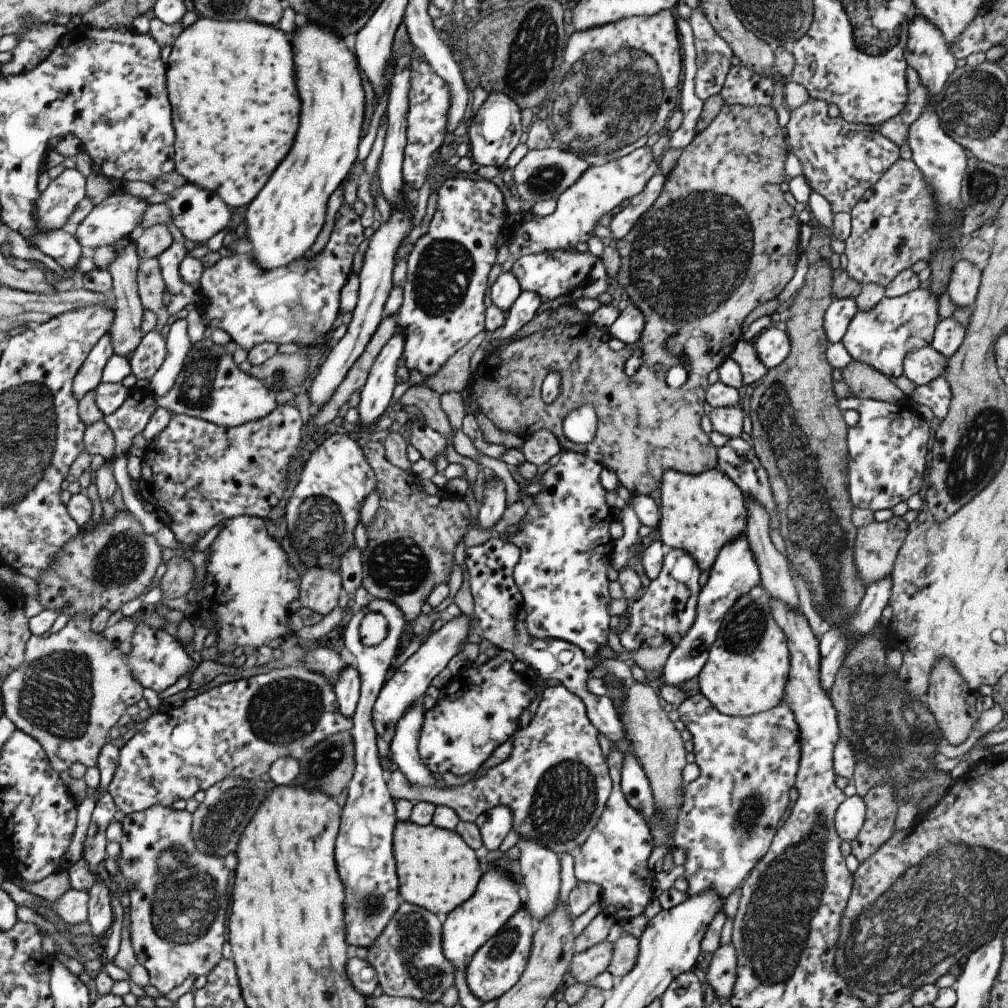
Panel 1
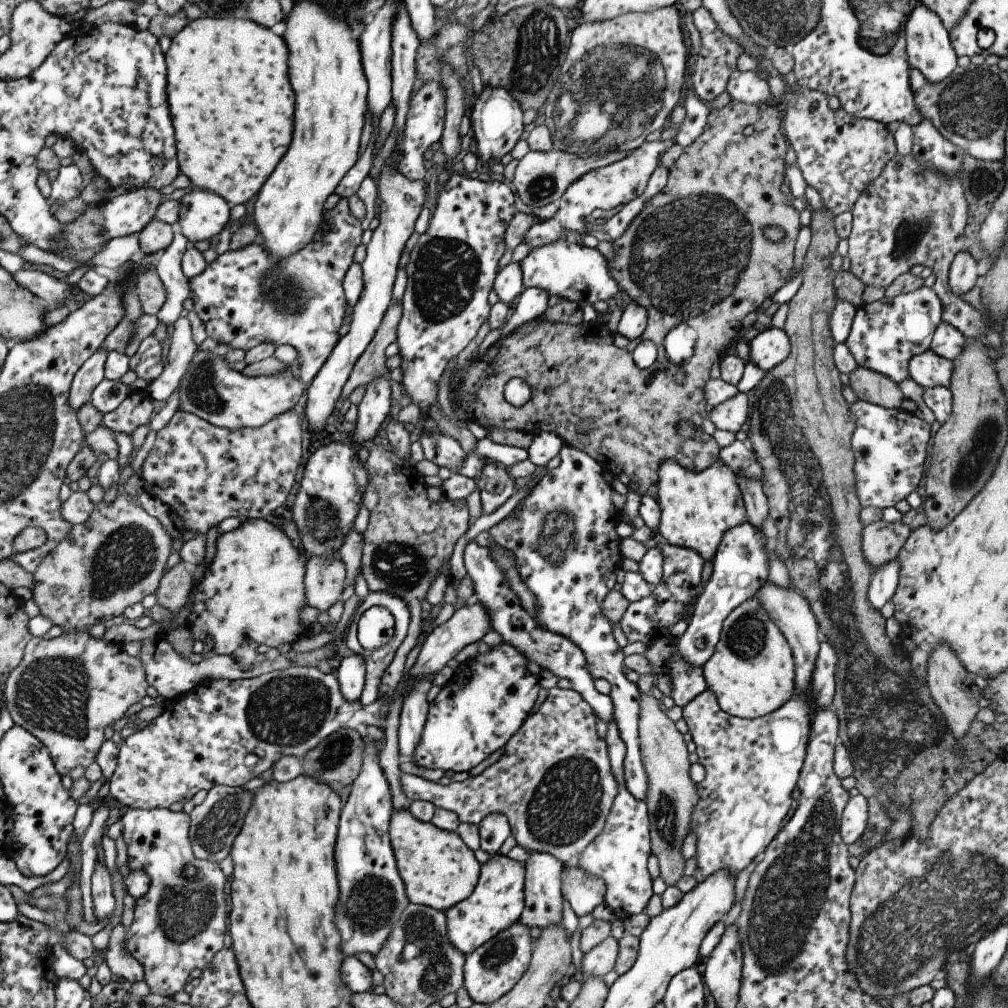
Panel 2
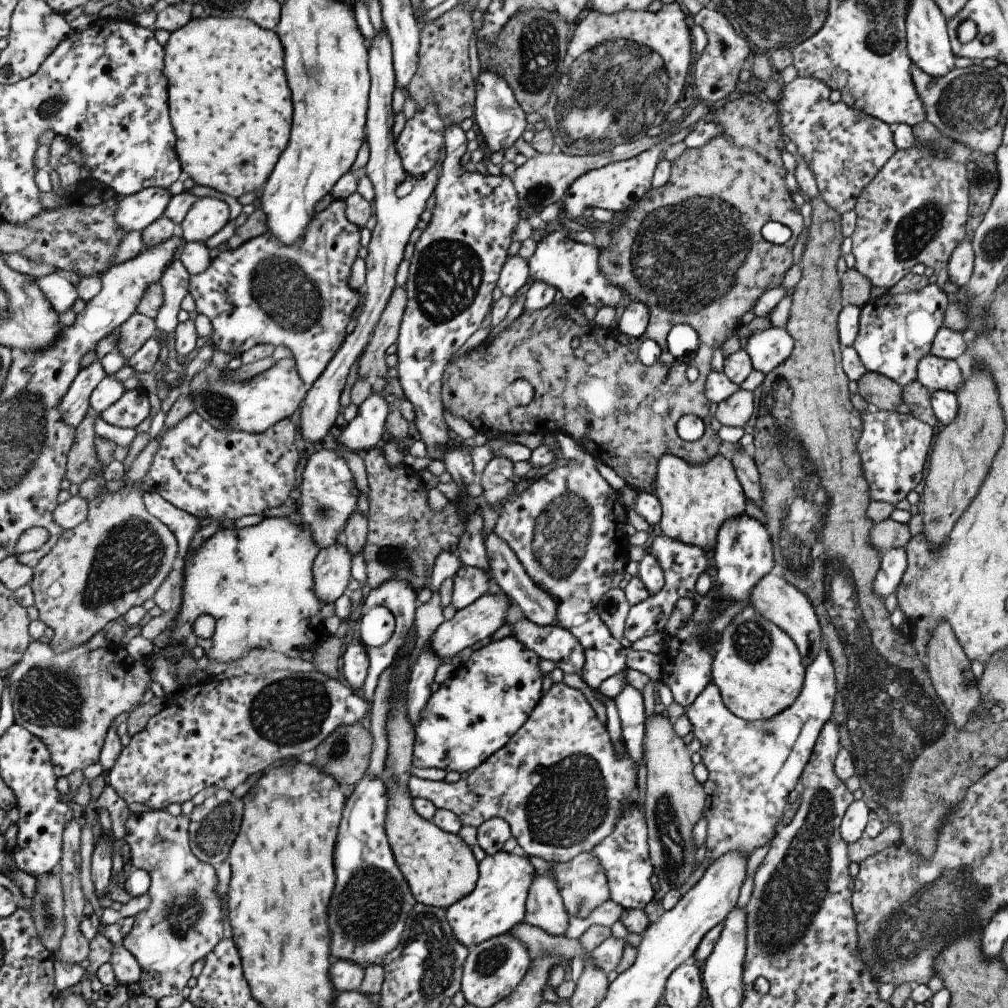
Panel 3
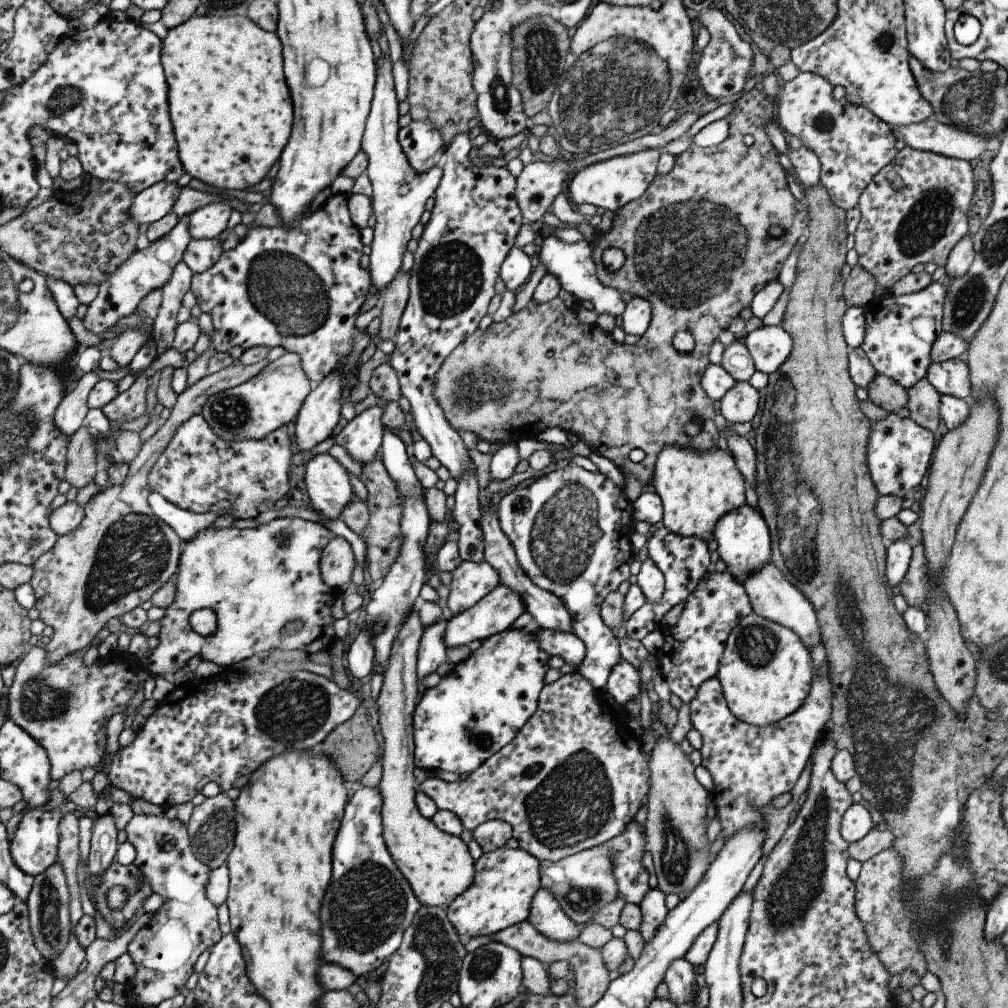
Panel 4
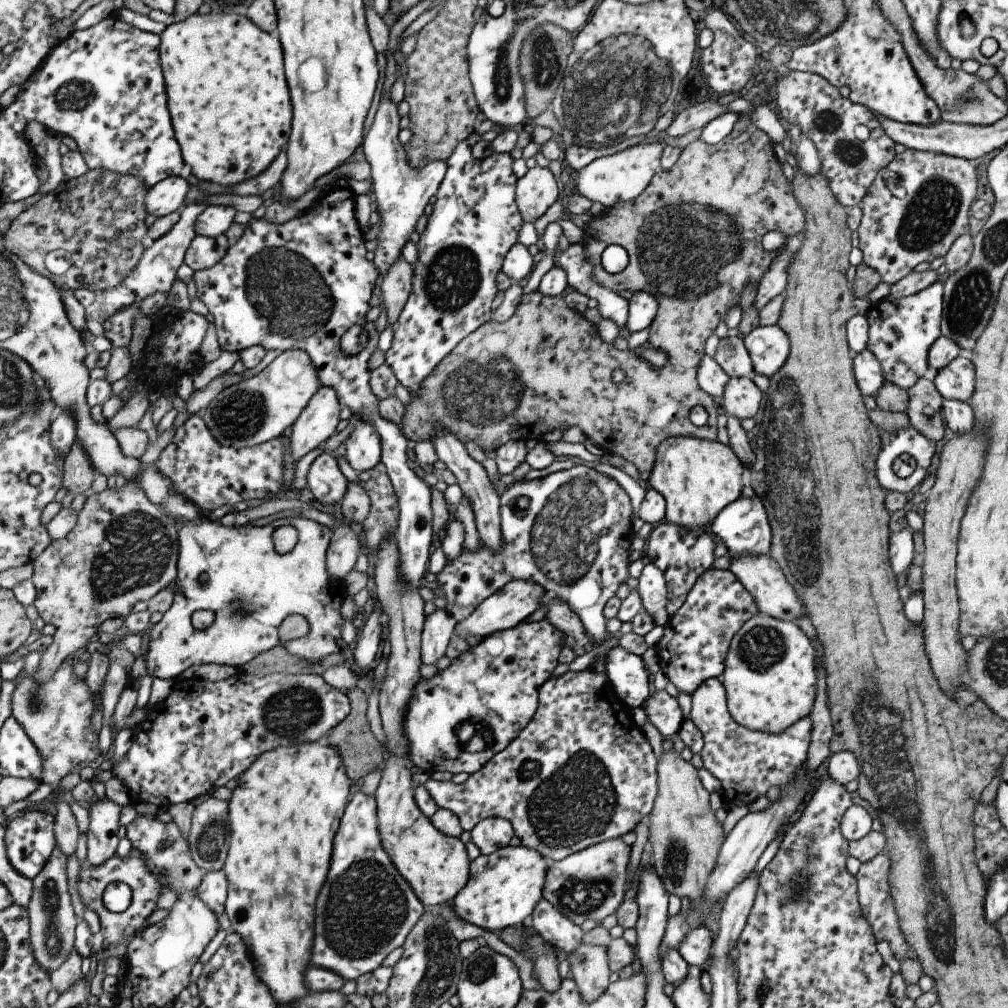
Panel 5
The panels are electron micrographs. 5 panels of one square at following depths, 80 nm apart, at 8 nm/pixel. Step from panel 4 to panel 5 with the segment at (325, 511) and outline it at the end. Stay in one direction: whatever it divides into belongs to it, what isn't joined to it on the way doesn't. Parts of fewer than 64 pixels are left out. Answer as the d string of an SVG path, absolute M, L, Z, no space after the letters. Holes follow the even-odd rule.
M321 453L309 465L306 487L313 494L317 506L325 511L334 511L347 490L347 479L339 471L333 455Z

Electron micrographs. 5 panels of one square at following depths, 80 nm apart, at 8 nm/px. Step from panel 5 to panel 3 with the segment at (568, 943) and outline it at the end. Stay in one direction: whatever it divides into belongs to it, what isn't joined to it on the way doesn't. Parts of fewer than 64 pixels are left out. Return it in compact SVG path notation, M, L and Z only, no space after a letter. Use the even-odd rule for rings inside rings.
M551 867L543 874L533 874L525 900L525 916L522 923L547 932L550 936L562 936L567 928L565 913Z

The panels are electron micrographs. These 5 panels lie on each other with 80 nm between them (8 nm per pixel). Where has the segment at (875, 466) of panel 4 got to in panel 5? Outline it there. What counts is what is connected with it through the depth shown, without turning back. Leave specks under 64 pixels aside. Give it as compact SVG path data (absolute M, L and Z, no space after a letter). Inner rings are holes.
M911 426L898 432L886 432L879 429L879 436L881 448L879 448L877 462L875 462L875 474L877 474L881 488L904 495L911 492L927 474L927 468L935 454L934 442L927 440ZM903 452L909 454L916 462L913 473L904 479L895 476L891 469L893 459Z

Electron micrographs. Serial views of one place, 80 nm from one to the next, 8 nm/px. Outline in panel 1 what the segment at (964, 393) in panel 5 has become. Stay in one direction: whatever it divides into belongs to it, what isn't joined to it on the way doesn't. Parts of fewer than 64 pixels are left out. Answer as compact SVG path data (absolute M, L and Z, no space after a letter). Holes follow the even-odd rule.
M927 344L923 348L913 348L905 354L902 375L913 382L914 386L920 386L941 376L946 364L947 360L939 352L935 352L931 344Z

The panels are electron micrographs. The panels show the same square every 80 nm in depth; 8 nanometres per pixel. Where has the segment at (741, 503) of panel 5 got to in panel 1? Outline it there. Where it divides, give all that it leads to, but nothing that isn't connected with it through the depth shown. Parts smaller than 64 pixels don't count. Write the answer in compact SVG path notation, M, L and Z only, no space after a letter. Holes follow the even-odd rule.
M744 534L733 538L729 544L727 542L723 544L723 548L717 552L717 558L709 571L707 583L700 588L697 596L693 624L687 630L687 634L683 634L683 638L677 642L677 646L674 646L673 651L665 660L661 673L663 686L679 688L683 682L697 677L697 674L705 665L707 650L717 636L719 622L723 618L723 614L733 606L733 602L739 596L746 594L755 584L760 584L757 564L753 560L753 554L747 546Z

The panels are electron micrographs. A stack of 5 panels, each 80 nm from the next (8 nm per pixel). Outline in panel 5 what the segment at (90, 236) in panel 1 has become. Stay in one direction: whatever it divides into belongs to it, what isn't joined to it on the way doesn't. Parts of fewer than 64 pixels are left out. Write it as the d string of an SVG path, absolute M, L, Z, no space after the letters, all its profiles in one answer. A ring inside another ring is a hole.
M180 175L168 176L155 183L146 192L144 200L146 213L153 214L157 218L181 209L189 186L190 184Z

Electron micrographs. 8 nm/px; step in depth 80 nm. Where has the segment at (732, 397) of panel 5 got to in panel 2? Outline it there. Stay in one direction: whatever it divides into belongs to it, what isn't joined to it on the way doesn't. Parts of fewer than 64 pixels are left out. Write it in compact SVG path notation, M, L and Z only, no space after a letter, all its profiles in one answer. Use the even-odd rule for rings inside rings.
M738 392L733 398L715 405L708 414L708 418L716 429L735 434L747 420L748 403L747 395Z

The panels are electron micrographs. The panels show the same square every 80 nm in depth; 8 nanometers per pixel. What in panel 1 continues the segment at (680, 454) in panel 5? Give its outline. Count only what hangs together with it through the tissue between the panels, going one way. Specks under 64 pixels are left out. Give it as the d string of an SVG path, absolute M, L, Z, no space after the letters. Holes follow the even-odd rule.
M715 467L699 475L665 470L655 498L660 511L660 542L665 549L687 552L700 572L709 571L723 544L729 544L746 530L744 498L739 488Z

